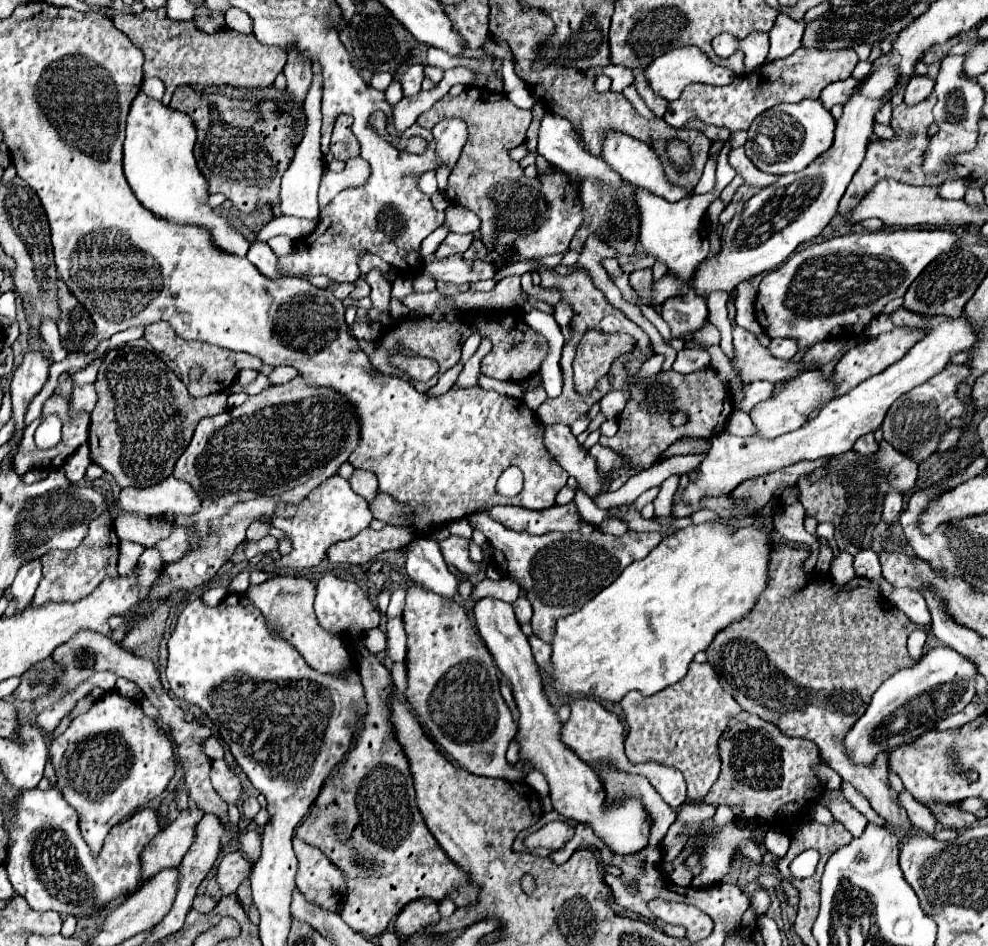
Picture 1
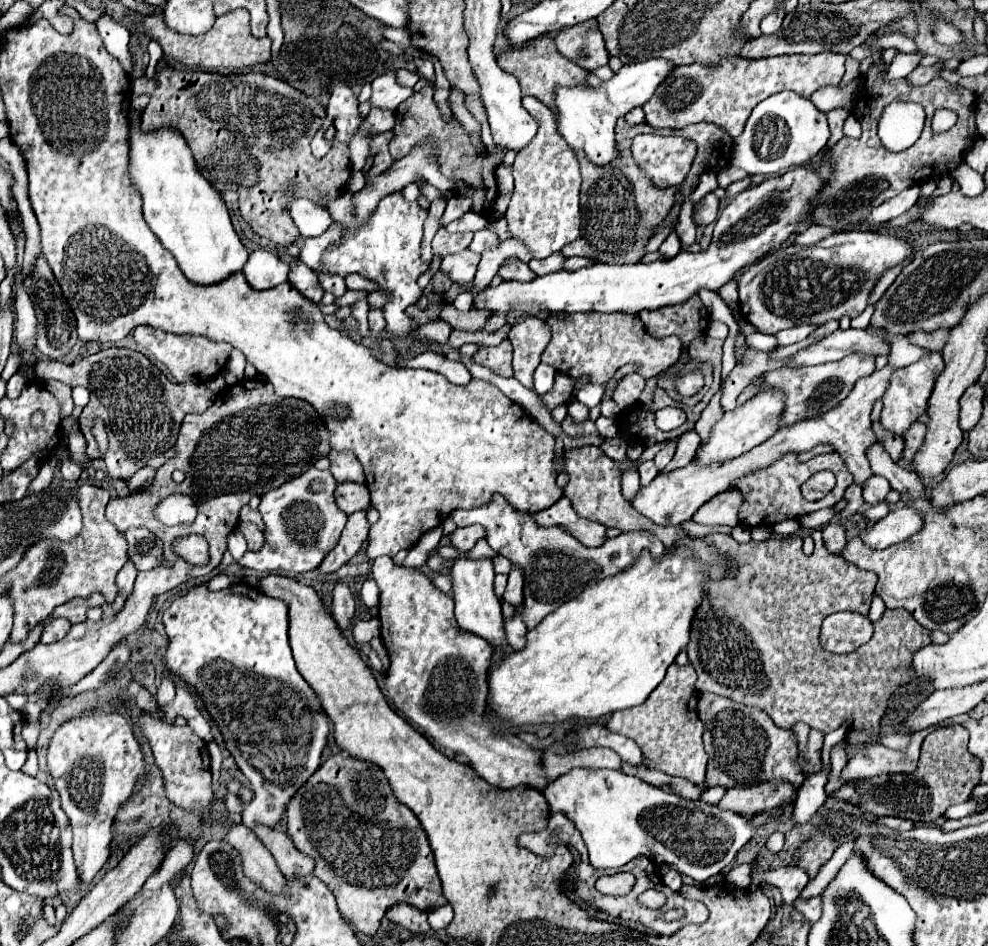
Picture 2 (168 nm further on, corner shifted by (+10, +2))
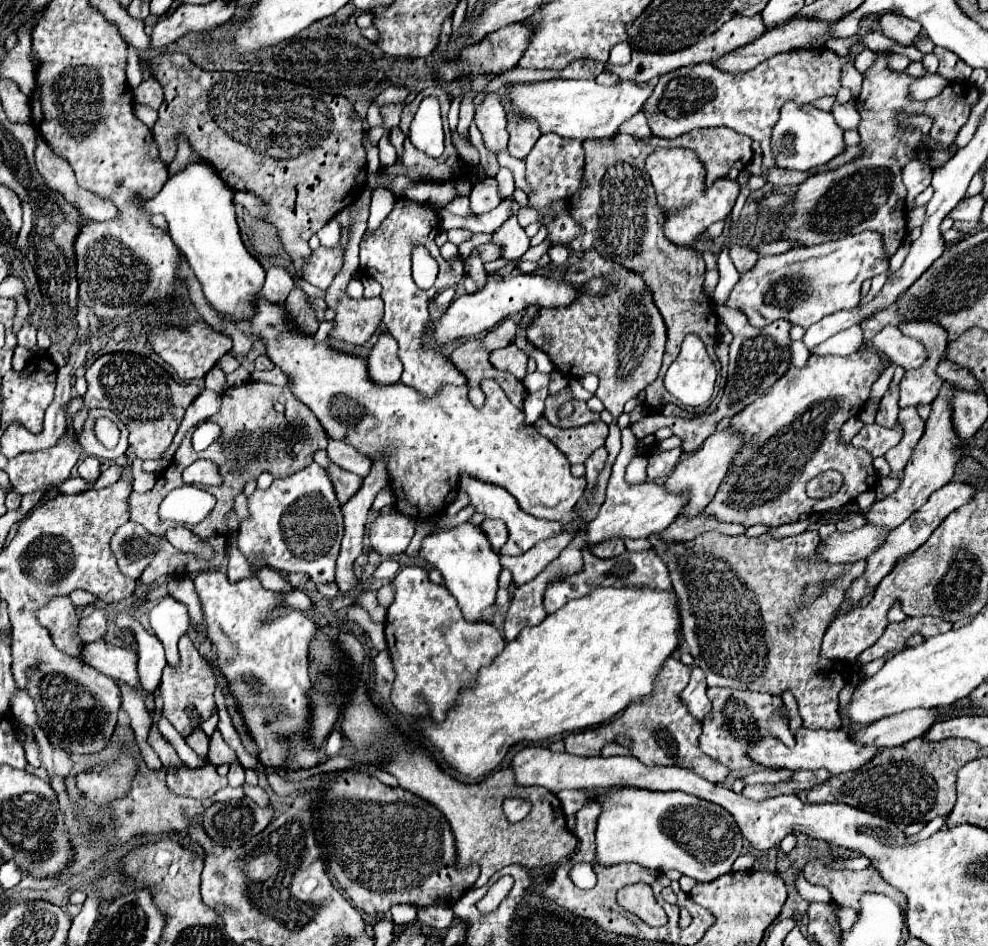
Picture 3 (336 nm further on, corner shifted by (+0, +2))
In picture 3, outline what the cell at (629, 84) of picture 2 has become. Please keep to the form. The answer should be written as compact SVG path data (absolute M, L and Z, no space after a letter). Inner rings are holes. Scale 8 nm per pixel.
M550 79L542 83L518 83L510 91L516 109L540 123L542 133L556 133L572 139L612 139L620 125L642 111L646 99L652 95L650 83L618 81L614 85L598 85L596 81L566 81Z

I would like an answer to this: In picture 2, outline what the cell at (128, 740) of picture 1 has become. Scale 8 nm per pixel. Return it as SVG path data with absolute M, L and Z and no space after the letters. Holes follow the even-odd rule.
M90 713L82 715L78 719L72 719L64 723L56 733L48 747L48 769L54 777L56 791L62 799L62 809L70 819L72 831L74 831L74 861L76 861L76 873L80 877L80 883L90 885L94 875L102 869L102 865L110 857L110 843L112 843L112 821L118 811L118 805L126 803L130 795L134 793L136 783L144 777L144 753L140 749L140 743L136 741L130 723L120 713Z

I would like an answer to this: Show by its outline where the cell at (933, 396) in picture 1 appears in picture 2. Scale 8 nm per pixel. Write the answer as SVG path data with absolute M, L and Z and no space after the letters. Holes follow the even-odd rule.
M928 353L926 357L918 359L918 363L912 363L904 369L896 369L896 373L890 379L890 385L886 389L884 399L884 409L882 409L882 425L884 429L896 433L896 435L904 435L904 431L922 415L926 413L926 403L930 397L930 391L934 389L934 381L940 375L940 371L944 369L944 361L940 353Z

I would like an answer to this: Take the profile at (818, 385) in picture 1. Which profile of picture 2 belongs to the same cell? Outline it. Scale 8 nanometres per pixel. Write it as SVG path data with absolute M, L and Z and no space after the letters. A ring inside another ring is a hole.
M768 389L768 391L762 391L756 397L748 399L744 405L724 413L722 419L712 427L706 445L698 447L694 463L700 463L700 465L724 463L724 461L730 461L734 457L740 457L742 453L754 449L756 445L764 443L778 429L778 419L780 419L780 413L782 413L782 405L784 405L782 393L776 391L776 389Z

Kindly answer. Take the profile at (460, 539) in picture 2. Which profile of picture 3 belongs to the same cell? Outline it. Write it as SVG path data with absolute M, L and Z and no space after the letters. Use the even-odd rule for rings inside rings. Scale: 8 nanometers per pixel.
M484 519L480 527L482 527L484 535L488 537L488 541L490 541L490 545L494 549L500 549L506 543L508 531L506 531L506 525L502 521L488 521L488 519Z

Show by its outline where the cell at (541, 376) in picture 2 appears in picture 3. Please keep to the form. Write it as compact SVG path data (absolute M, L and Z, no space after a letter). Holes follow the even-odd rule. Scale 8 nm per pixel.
M540 371L528 373L528 375L522 379L522 383L524 383L524 387L526 387L528 393L534 393L534 391L538 391L538 389L542 389L542 387L548 387L550 381L552 381L552 373L540 373Z

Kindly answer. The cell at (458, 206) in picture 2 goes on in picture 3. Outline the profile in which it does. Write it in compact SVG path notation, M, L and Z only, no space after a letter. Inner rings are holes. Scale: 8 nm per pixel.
M486 177L478 183L474 183L474 189L470 193L470 209L474 215L482 215L492 211L494 207L498 207L500 203L500 195L498 195L498 187L496 187L496 179L494 177Z

